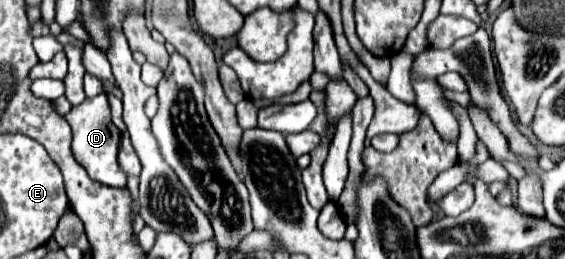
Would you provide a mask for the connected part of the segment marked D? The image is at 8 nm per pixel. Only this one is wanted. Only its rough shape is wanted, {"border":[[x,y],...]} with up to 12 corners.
{"border":[[107,94],[66,116],[72,152],[88,176],[125,187],[118,168],[122,133]]}

